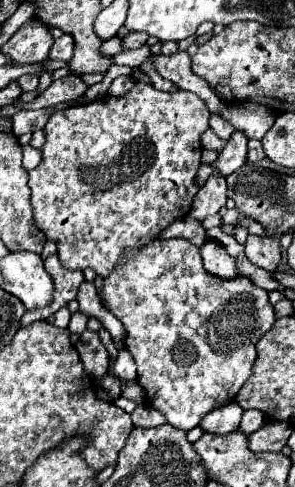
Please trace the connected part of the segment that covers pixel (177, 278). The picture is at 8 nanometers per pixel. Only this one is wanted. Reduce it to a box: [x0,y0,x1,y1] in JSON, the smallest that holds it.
[102,239,274,431]

